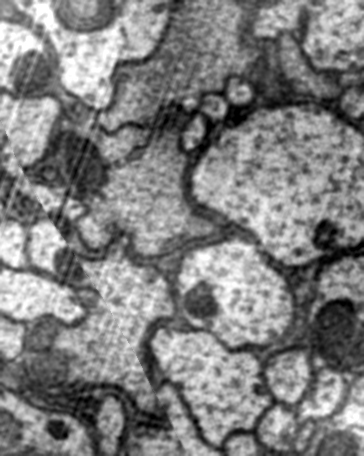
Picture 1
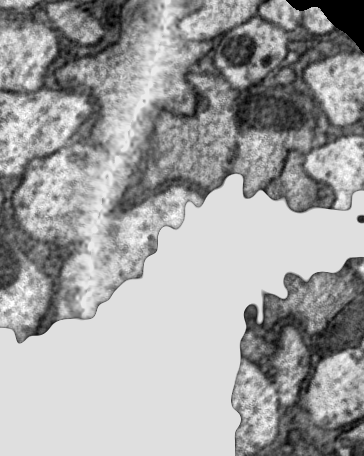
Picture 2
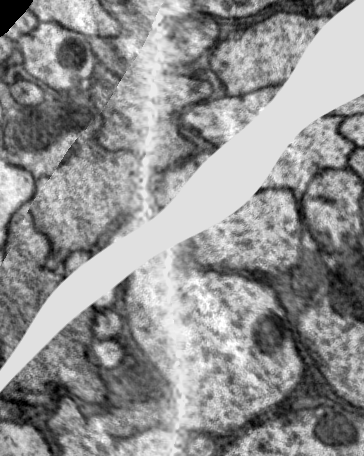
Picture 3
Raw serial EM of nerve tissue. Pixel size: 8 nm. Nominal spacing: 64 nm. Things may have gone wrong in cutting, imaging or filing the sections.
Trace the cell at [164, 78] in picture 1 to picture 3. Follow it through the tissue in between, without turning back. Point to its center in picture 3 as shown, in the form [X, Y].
[29, 301]

